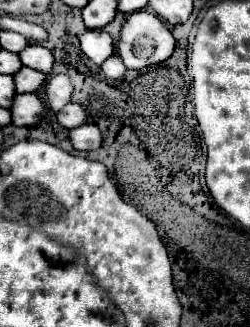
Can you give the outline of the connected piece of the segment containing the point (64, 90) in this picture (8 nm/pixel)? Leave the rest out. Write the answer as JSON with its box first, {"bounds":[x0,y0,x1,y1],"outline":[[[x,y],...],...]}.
{"bounds":[42,75,72,113],"outline":[[[54,75],[46,81],[46,87],[42,89],[42,99],[46,95],[46,105],[54,113],[58,113],[66,103],[70,103],[72,97],[72,83],[66,75]]]}

